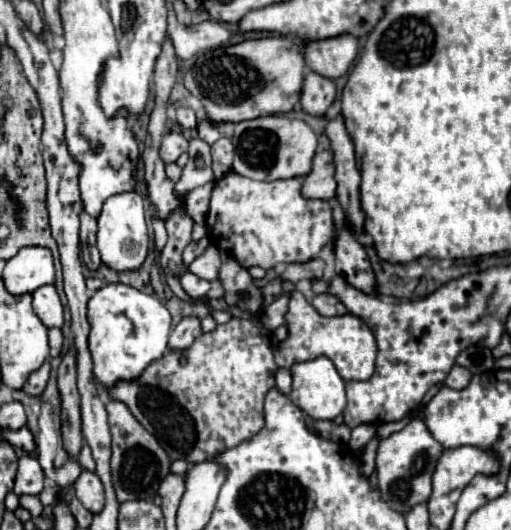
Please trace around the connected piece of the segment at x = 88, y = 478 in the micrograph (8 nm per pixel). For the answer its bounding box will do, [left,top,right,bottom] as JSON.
[73,471,105,513]

